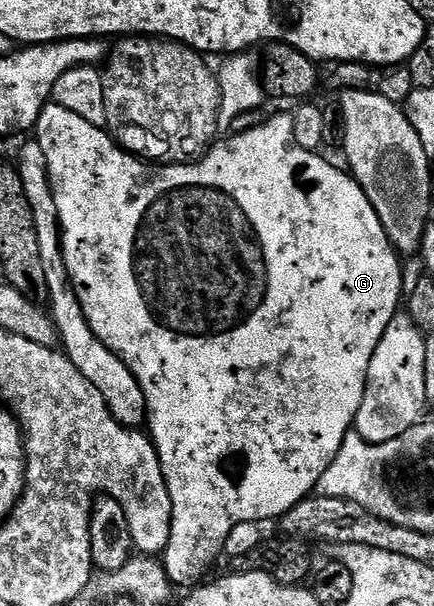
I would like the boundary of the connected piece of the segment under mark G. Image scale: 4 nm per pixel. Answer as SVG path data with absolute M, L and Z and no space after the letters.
M54 101L49 102L43 112L40 113L39 120L36 121L33 128L33 135L34 138L38 139L41 145L41 153L45 153L45 161L49 165L51 192L57 201L59 236L63 242L63 256L65 257L67 272L71 278L71 285L75 288L75 296L78 297L81 309L85 313L85 317L89 321L95 336L113 353L117 353L121 357L121 361L125 361L125 365L131 370L133 377L139 382L141 389L145 393L145 401L149 412L149 428L151 427L149 438L155 445L155 452L159 454L159 460L163 466L165 485L169 489L169 501L171 502L169 543L167 548L161 552L163 568L169 577L169 581L176 588L187 587L186 589L194 589L208 578L207 570L218 559L221 559L225 537L229 537L229 529L233 529L233 525L241 525L242 523L262 524L263 519L278 520L289 508L295 507L302 499L308 498L314 492L317 481L321 481L321 473L325 473L325 469L329 469L333 457L341 449L343 439L346 435L352 434L355 418L361 409L361 401L365 395L369 361L373 361L373 353L377 349L385 329L389 329L389 321L393 321L393 317L400 310L401 300L405 295L403 267L399 264L401 256L389 241L389 237L385 233L385 229L381 225L381 221L377 217L369 197L365 197L365 193L355 176L344 170L342 166L340 166L341 168L334 167L329 160L322 159L322 154L319 151L301 149L301 145L297 145L297 141L293 137L293 121L291 120L291 115L287 113L285 115L271 115L255 128L249 129L240 135L228 134L224 143L216 142L198 161L175 161L170 165L156 165L154 162L140 159L139 156L133 155L129 151L124 151L122 146L116 143L104 128L89 125L89 121L85 121L85 117L77 117L77 113L69 113L69 109L65 109L60 103Z

